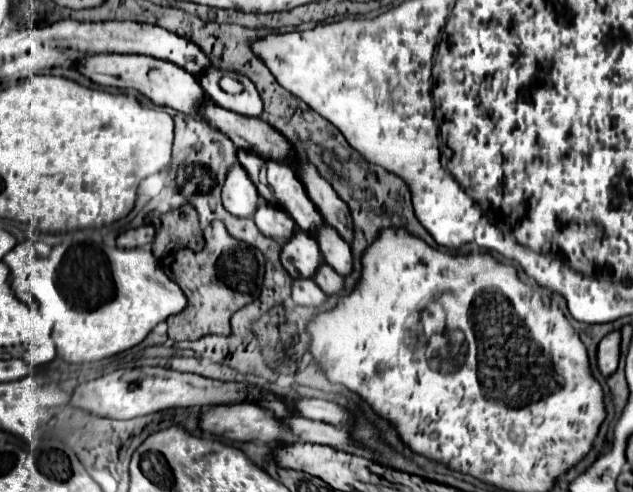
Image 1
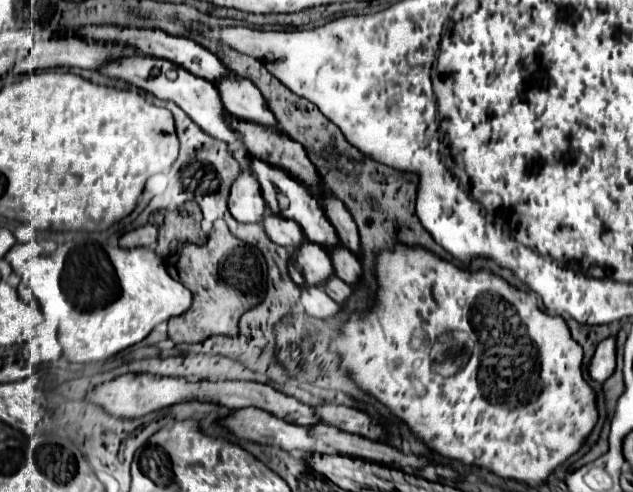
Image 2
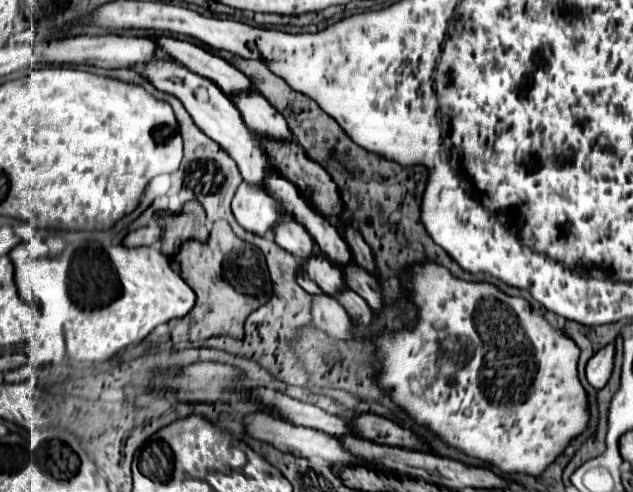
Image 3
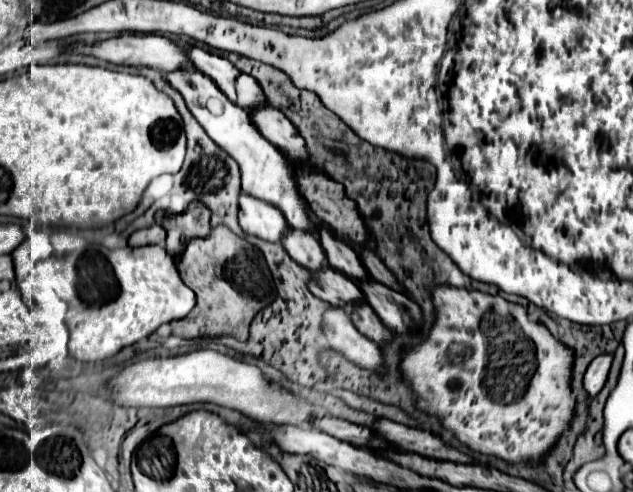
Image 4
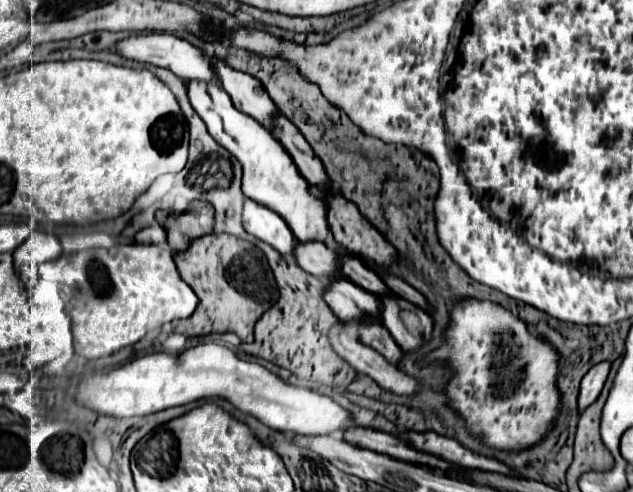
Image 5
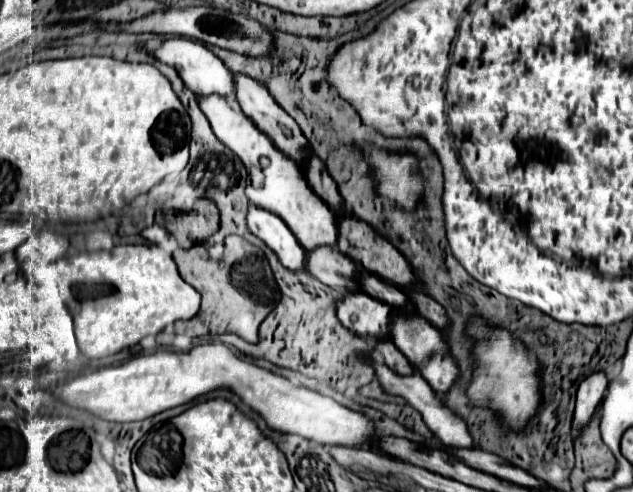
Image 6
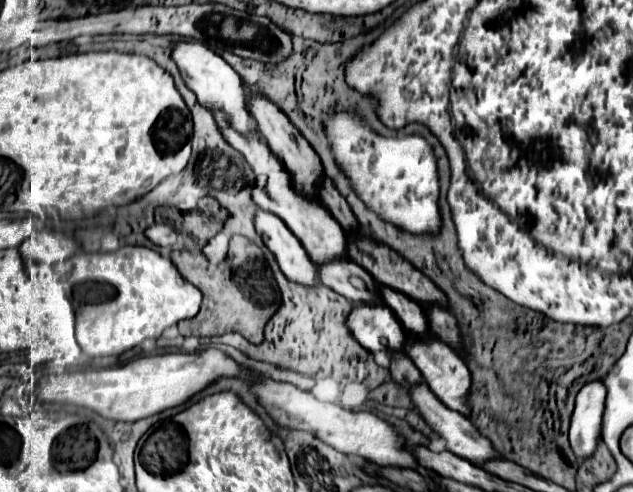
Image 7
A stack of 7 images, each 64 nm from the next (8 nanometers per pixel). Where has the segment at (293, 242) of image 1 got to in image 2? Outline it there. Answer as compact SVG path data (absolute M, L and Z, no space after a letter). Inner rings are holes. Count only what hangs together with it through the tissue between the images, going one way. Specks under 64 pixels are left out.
M314 242L300 246L300 250L290 256L288 272L298 286L322 286L324 280L334 276L328 252Z

